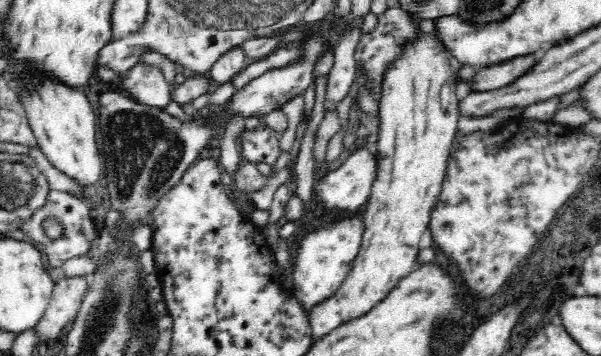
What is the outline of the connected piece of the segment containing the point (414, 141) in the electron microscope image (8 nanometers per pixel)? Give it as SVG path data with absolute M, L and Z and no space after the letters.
M415 19L422 31L427 31L413 43L408 43L400 59L396 59L385 72L382 83L381 103L376 156L378 159L377 179L373 182L371 194L364 214L366 230L362 239L359 254L354 260L352 269L344 278L340 288L326 300L318 302L309 313L309 321L314 340L323 338L338 326L364 316L372 310L380 300L384 300L393 288L416 267L419 254L418 244L422 234L428 229L431 213L440 198L443 180L446 174L448 156L450 154L454 132L461 117L459 99L456 96L456 72L458 63L449 52L442 47L436 37L436 31L427 28L427 20Z

